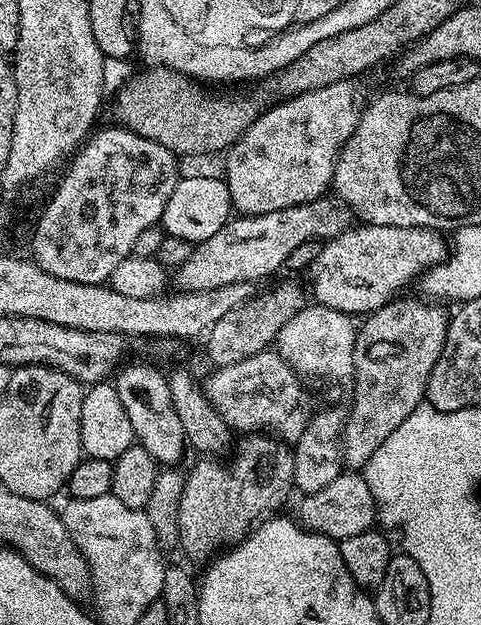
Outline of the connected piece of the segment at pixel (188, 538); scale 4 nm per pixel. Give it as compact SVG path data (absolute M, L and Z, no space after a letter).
M246 433L239 439L242 440L239 443L237 440L229 456L230 463L222 463L226 461L219 461L214 457L202 457L186 475L186 484L180 493L178 547L190 559L209 560L223 545L242 542L263 519L277 516L281 512L278 510L285 505L286 498L292 493L295 494L294 453L291 444L283 443L281 439L266 433Z

